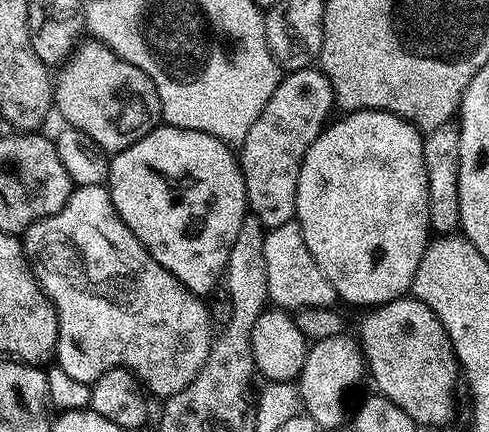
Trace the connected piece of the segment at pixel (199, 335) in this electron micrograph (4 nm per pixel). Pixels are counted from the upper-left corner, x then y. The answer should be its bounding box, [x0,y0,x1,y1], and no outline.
[22,185,214,400]

